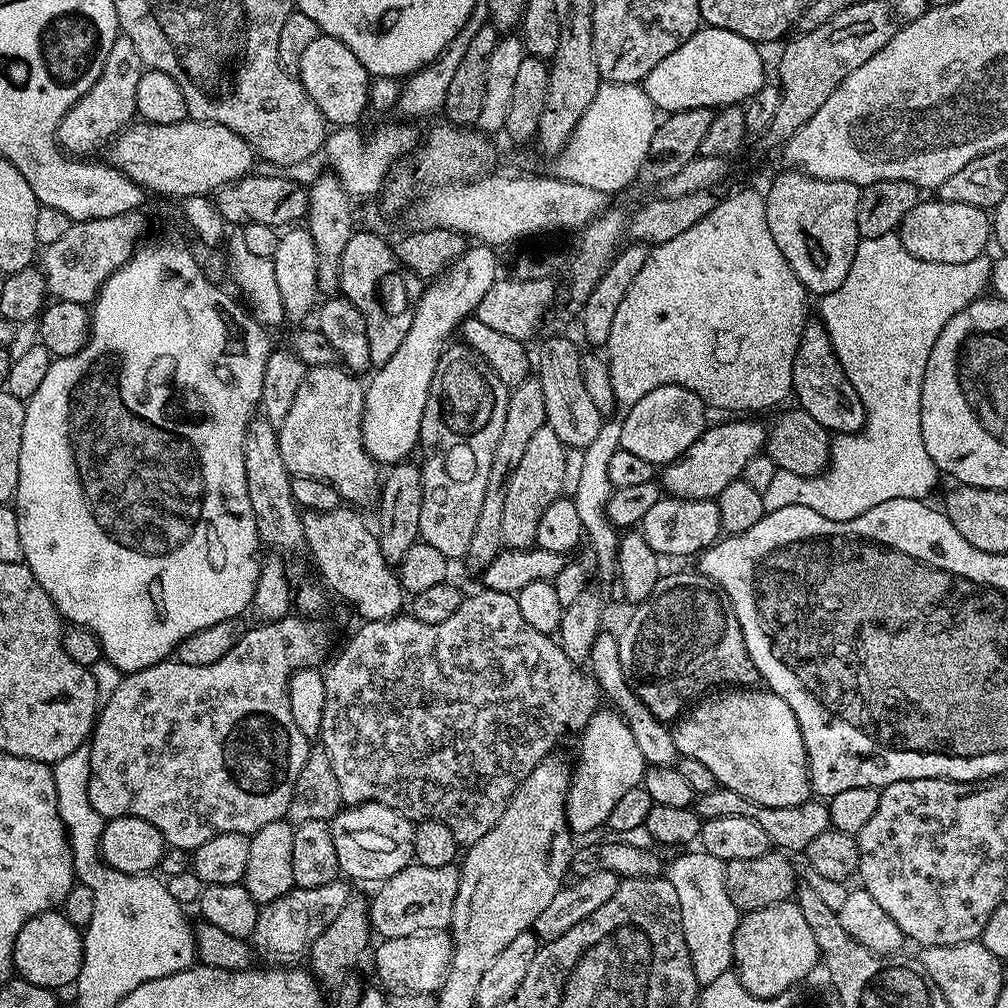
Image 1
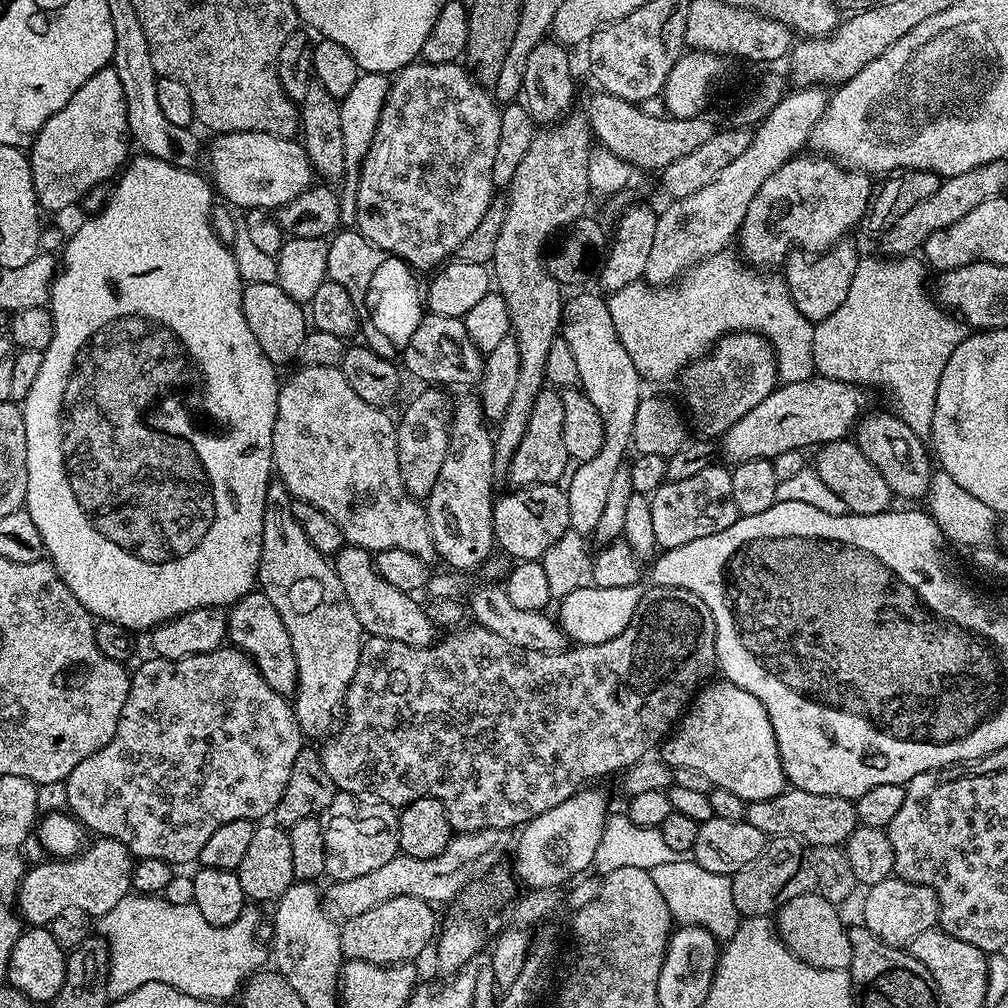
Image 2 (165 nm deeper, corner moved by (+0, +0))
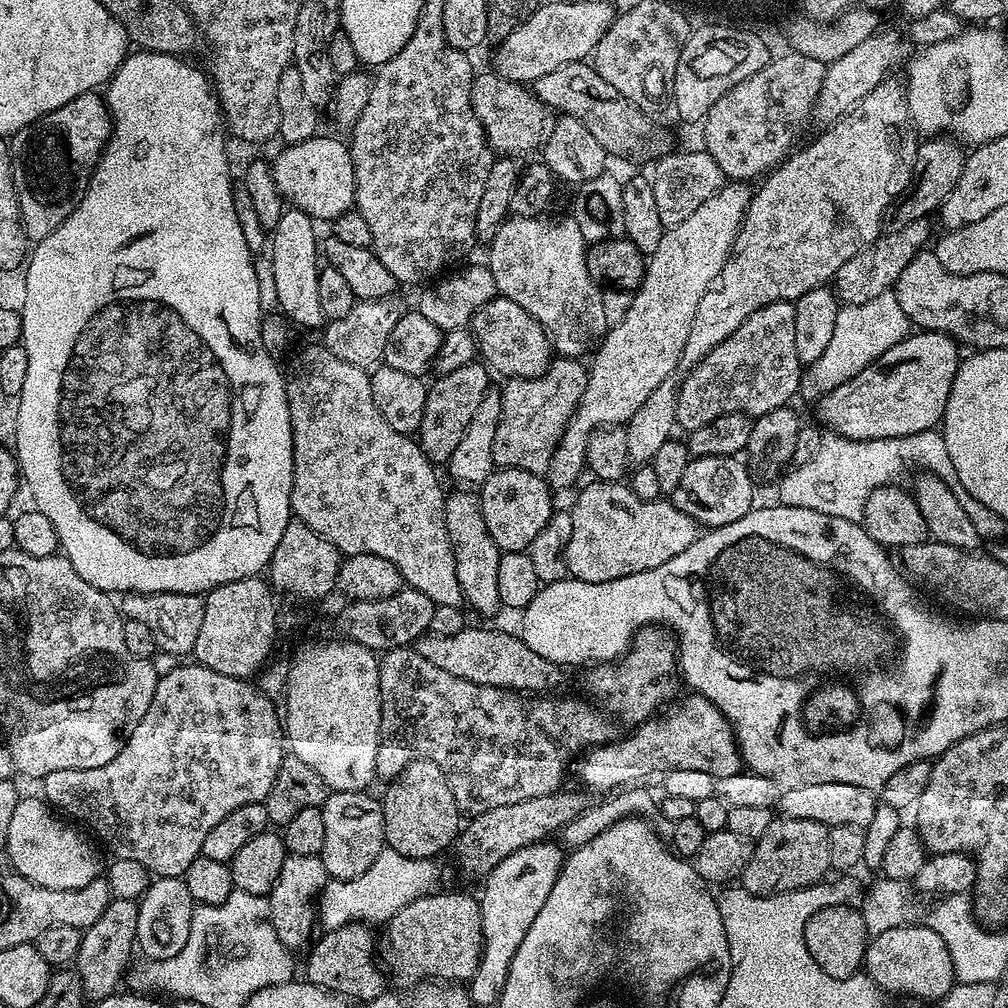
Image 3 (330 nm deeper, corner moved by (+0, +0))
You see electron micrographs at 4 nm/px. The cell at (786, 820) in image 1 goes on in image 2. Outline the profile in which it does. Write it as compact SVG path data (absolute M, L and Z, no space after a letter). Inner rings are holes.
M789 787L774 798L753 800L747 805L746 818L750 826L758 826L766 838L794 838L809 849L822 846L840 846L858 827L853 801L830 794L810 794L810 790Z

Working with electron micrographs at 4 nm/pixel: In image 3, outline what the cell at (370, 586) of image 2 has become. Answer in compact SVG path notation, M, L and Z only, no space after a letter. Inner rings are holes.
M465 626L458 634L434 636L425 634L414 645L416 652L434 662L438 670L454 674L454 678L466 678L482 688L506 688L521 694L548 694L560 680L561 665L534 654L519 635L499 632L496 628L472 628Z

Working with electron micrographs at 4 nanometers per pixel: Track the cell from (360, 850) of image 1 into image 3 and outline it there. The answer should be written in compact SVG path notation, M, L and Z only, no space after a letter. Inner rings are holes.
M329 791L328 799L324 801L322 805L322 818L326 825L326 846L322 846L320 851L320 860L325 864L325 869L329 874L329 877L334 880L349 880L350 878L358 878L358 874L366 874L366 870L370 870L370 866L378 858L380 851L386 847L384 842L384 809L381 801L372 797L372 794L368 792L334 792Z

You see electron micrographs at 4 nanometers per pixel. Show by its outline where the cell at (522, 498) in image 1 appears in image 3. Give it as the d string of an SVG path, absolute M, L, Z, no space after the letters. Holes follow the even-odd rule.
M556 358L540 376L521 380L512 378L505 383L508 385L500 392L502 418L498 422L498 431L494 434L492 462L496 468L517 468L537 474L547 473L550 462L554 458L556 443L562 438L570 418L576 412L577 404L580 403L582 385L586 379L582 368L580 372L580 364L579 359Z

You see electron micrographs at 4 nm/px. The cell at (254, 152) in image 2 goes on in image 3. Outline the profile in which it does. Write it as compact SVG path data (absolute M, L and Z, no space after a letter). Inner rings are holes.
M317 134L306 142L281 147L276 160L271 161L272 177L281 196L291 207L302 210L313 221L331 222L353 211L356 202L356 182L352 149L332 136Z

